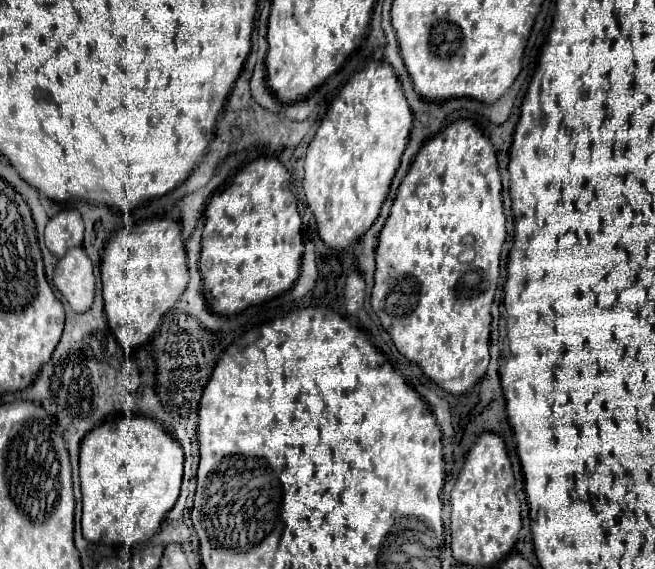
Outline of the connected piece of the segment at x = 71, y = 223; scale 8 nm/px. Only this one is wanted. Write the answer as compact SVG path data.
M61 210L53 216L45 228L47 248L61 258L69 248L81 246L83 242L83 220L77 210Z

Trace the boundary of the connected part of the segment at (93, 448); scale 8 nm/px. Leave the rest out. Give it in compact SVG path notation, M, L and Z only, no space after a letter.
M149 416L116 417L112 420L107 420L107 422L101 422L99 426L95 426L85 436L85 442L81 442L81 472L79 474L81 474L81 492L83 492L83 520L81 520L81 524L83 524L85 540L130 548L137 542L149 540L159 530L159 524L163 522L165 514L175 506L175 502L179 498L179 490L181 490L181 478L183 478L183 448L157 420L153 420Z

